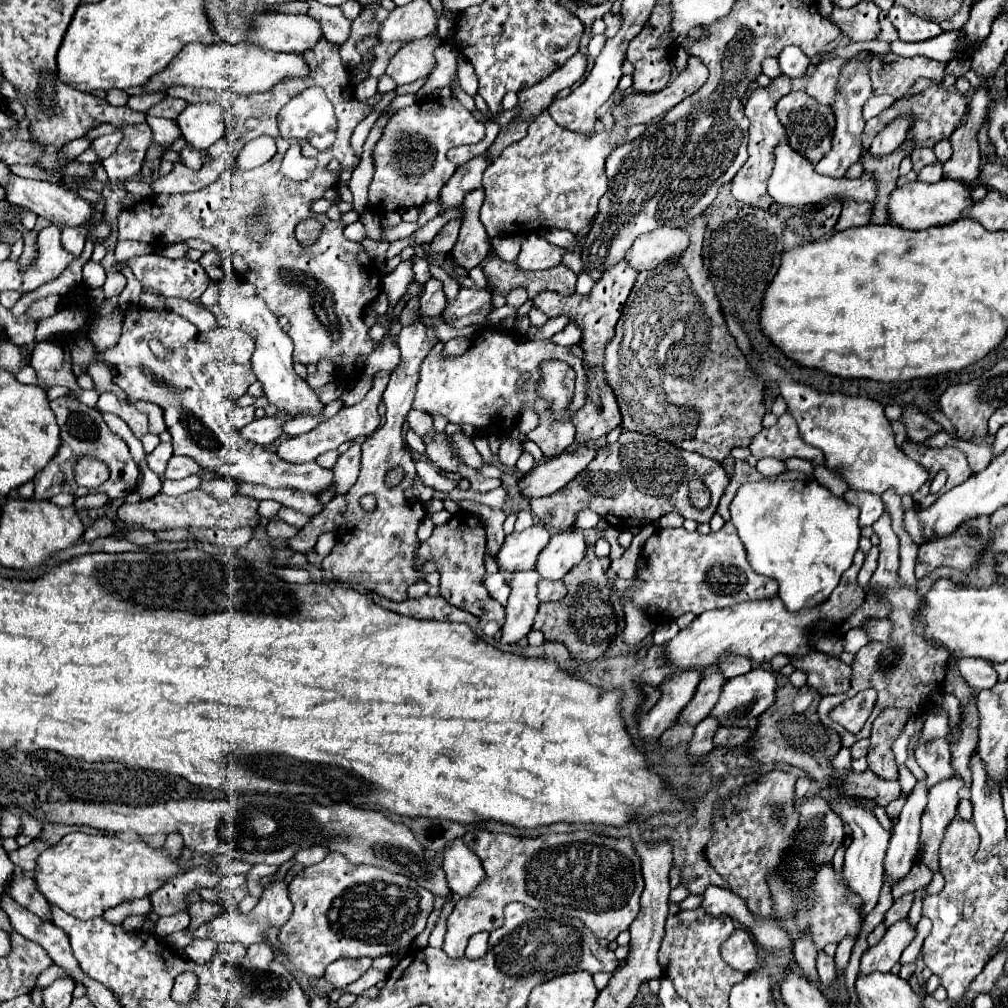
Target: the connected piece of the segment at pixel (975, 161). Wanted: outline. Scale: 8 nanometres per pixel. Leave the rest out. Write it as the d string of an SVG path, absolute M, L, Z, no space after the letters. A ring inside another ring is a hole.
M988 83L976 87L972 101L968 103L968 113L962 125L952 133L952 157L942 165L946 179L978 179L980 157L978 157L978 141L976 135L980 127L988 121L988 109L992 99L988 95Z

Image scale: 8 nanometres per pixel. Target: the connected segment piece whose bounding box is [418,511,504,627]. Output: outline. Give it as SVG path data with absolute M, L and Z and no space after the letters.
M468 511L456 513L446 525L434 527L428 541L418 549L420 561L434 561L440 573L440 595L454 607L476 615L480 621L496 621L504 625L504 607L496 603L484 587L484 553L486 553L486 533L482 519Z

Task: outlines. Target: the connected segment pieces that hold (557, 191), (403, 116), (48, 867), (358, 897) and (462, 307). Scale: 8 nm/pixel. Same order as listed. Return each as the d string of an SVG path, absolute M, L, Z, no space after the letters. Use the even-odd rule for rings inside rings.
M548 113L538 115L528 127L528 135L504 149L504 153L500 153L500 157L484 171L486 197L480 209L480 221L488 235L522 235L536 229L556 227L584 237L590 219L598 211L598 199L608 187L604 163L624 141L626 129L628 127L616 123L610 131L584 137L582 133L572 133L560 127Z
M456 97L430 99L396 111L384 127L380 141L372 149L374 177L368 187L368 211L382 215L434 201L448 183L448 177L456 171L446 153L456 145L470 145L484 139L484 125L478 123Z
M70 833L58 845L46 849L36 859L36 887L50 905L60 907L68 915L88 921L100 917L108 907L146 897L176 877L178 869L192 855L182 849L182 857L172 861L166 851L154 851L142 841L120 841L116 835Z
M328 853L324 861L302 869L289 884L289 897L294 902L294 913L280 929L278 941L294 971L308 977L322 977L328 963L336 959L382 957L394 955L400 947L408 947L418 933L424 931L426 919L434 909L434 895L416 885L410 877L396 875L372 865L352 865L340 853Z
M466 289L458 293L458 299L454 303L448 303L442 319L450 319L450 317L464 317L470 313L480 313L480 315L488 315L492 309L492 293L488 289Z

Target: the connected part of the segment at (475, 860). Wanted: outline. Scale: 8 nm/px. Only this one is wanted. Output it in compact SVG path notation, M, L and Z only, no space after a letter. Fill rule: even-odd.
M458 837L444 849L442 869L446 873L448 887L460 897L468 897L476 885L484 879L484 869L480 857L468 849L468 845Z

